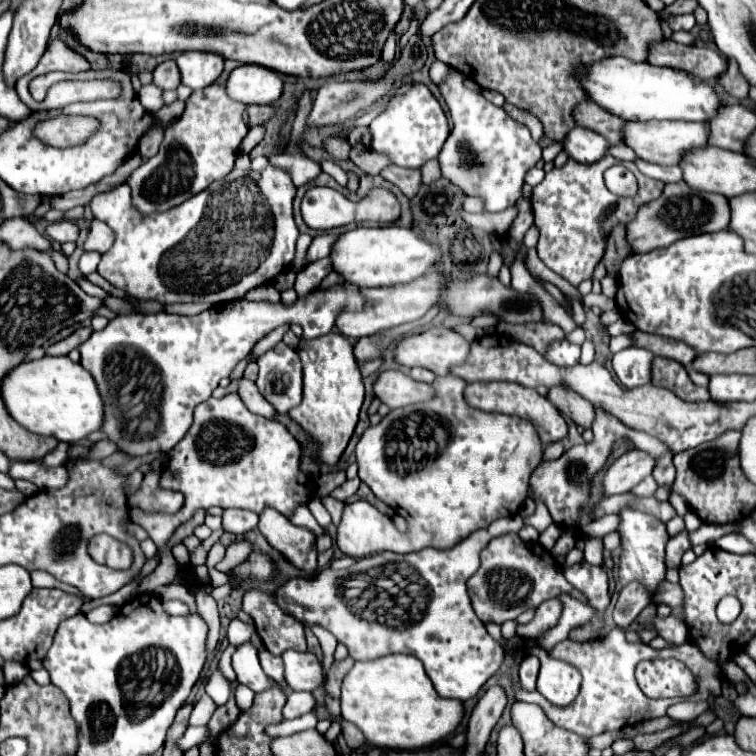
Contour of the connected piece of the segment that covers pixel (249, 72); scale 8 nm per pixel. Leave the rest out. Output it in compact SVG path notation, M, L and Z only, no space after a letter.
M243 64L231 70L225 88L227 96L241 104L275 104L283 94L283 80L273 70Z

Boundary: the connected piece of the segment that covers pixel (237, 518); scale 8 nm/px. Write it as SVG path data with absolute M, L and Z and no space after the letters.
M223 510L223 528L231 534L245 534L257 526L257 514L247 510Z

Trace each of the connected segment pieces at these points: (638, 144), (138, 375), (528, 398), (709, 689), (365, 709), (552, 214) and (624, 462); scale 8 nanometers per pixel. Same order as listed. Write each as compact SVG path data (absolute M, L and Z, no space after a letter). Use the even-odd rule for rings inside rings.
M627 122L627 146L631 146L639 158L661 164L661 166L675 166L681 162L681 158L695 148L709 146L709 128L707 124L695 124L695 122Z
M335 284L331 288L315 288L311 294L307 296L301 296L297 298L295 304L283 304L283 302L251 302L251 300L233 300L229 304L223 304L223 306L217 306L217 308L209 308L197 316L175 316L175 314L165 314L165 312L157 312L157 314L119 314L117 318L113 318L101 332L93 332L91 338L79 346L79 352L81 352L81 364L83 368L87 368L95 382L99 384L99 392L103 392L103 400L107 404L107 424L103 424L103 432L107 432L109 440L113 440L121 452L129 454L129 456L145 456L145 454L153 454L153 452L169 452L189 430L191 422L193 422L193 410L197 404L205 402L211 392L219 386L219 380L221 378L229 378L233 368L253 350L253 346L263 340L263 336L267 336L269 332L273 332L277 326L283 326L283 324L299 324L303 328L303 334L305 338L317 338L317 336L323 336L323 334L329 334L335 326L335 320L341 312L361 312L365 308L365 296L361 294L361 288L355 286L355 284Z
M473 382L465 388L465 402L473 408L485 410L485 412L501 412L501 414L515 414L523 420L529 420L539 434L539 440L543 444L543 448L547 448L553 442L561 442L567 434L567 422L565 418L559 414L559 410L545 398L539 396L533 388L525 388L521 384L511 384L511 382Z
M613 628L609 634L605 634L603 638L595 640L595 644L585 644L583 648L575 648L575 644L571 644L571 640L563 640L559 642L553 650L549 650L551 658L563 660L567 664L571 664L573 668L583 668L583 684L581 684L581 692L575 698L575 702L567 708L555 708L549 702L545 702L545 698L539 692L529 692L523 690L521 684L517 680L511 680L511 688L513 688L513 696L517 702L533 702L539 704L543 708L543 712L547 714L547 718L565 730L571 730L579 736L595 736L595 734L603 734L609 730L619 730L625 726L635 726L641 720L651 720L651 718L659 718L665 716L667 708L671 704L675 704L677 700L651 700L647 696L641 694L641 688L635 682L635 666L641 660L653 660L653 658L677 658L683 660L693 674L699 676L699 700L707 700L710 695L718 697L721 695L721 673L719 670L712 671L707 658L703 654L699 654L699 648L695 648L691 642L685 642L681 646L673 646L673 648L665 648L665 650L653 650L649 644L631 644L625 640L625 632L619 628Z
M389 654L385 658L355 662L351 672L343 678L341 684L341 714L345 720L355 724L365 740L375 748L391 748L391 750L415 750L429 746L437 740L449 736L463 716L463 704L459 700L441 698L435 692L429 676L423 672L423 664L409 654Z
M605 156L599 162L581 164L569 158L561 168L553 168L551 172L547 172L543 182L537 184L531 194L535 226L539 230L537 254L541 262L573 286L591 278L595 266L605 254L605 244L613 228L617 224L627 226L631 220L635 220L637 210L649 204L651 200L657 200L663 194L663 188L665 184L661 180L643 176L633 162L623 162L613 156ZM615 164L623 164L635 174L639 182L639 190L635 196L621 198L609 192L609 188L605 186L603 172Z
M629 450L621 458L617 458L603 476L603 496L625 494L629 492L639 480L653 472L655 460L641 450Z

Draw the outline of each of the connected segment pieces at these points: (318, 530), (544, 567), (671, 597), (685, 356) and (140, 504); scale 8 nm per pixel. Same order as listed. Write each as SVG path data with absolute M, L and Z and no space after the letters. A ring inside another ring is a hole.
M299 508L299 512L295 512L295 516L291 518L291 522L297 524L297 526L303 526L303 528L307 528L307 530L311 530L317 538L325 534L325 528L321 528L321 526L317 524L317 520L315 520L313 514L309 512L309 508Z
M515 532L497 536L487 544L481 552L481 570L467 584L473 610L481 622L503 624L507 620L515 620L529 606L539 606L543 600L555 598L563 592L585 602L583 596L567 584L563 568L555 556L551 556L551 552L547 552L541 544L533 546L531 542L523 542Z
M667 580L663 582L663 588L659 588L659 600L655 600L657 604L659 602L665 602L671 606L671 614L681 618L681 604L683 604L683 590L679 588L679 584L669 584Z
M639 330L635 332L635 346L651 350L655 356L677 360L683 366L691 366L693 360L697 358L697 352L689 344L677 342L673 338L663 338L657 334L643 334Z
M163 454L157 462L151 464L155 468L155 472L145 474L137 492L133 492L129 496L131 508L143 510L143 512L177 512L183 506L185 496L181 492L165 490L159 486L159 472L163 468L163 460L167 460L167 454Z

